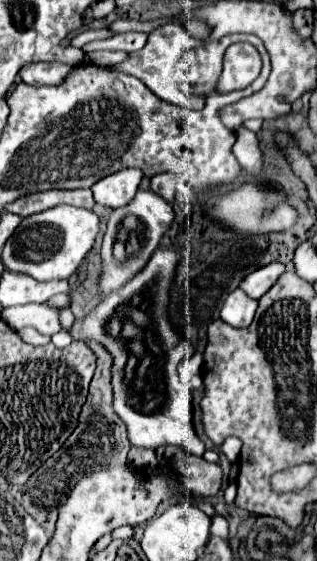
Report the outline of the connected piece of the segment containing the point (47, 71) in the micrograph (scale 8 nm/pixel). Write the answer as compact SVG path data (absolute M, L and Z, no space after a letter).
M27 63L21 69L21 79L29 85L57 85L59 81L63 81L63 77L67 77L67 73L71 71L71 65L63 65L63 63Z

